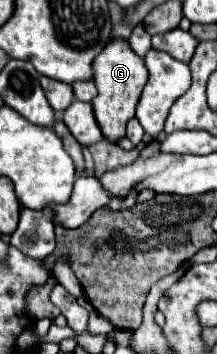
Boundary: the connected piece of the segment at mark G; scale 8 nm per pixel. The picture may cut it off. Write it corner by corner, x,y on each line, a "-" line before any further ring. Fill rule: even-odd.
111,39
93,61
93,81
99,89
99,95
91,101
95,119
105,139
117,143
121,137
125,137
127,121
135,117
135,105
147,83
147,67
143,59
137,57
137,53
133,53
127,39

